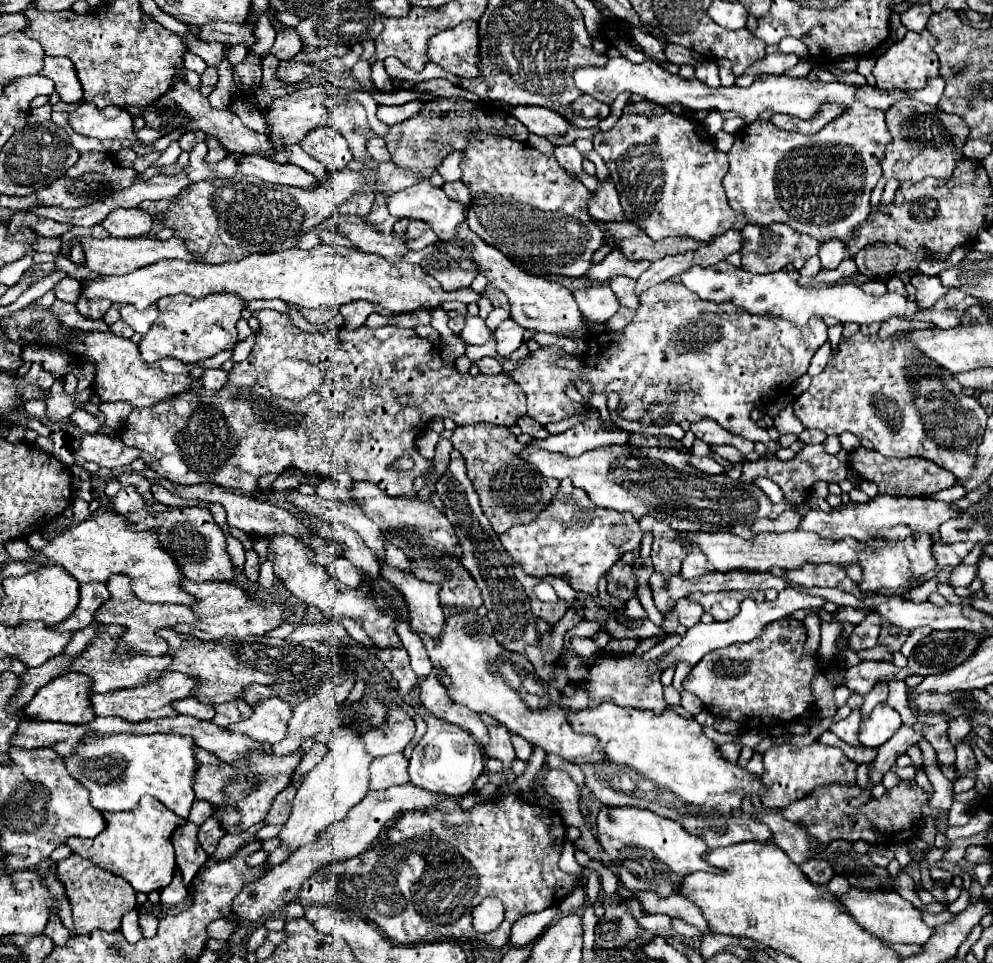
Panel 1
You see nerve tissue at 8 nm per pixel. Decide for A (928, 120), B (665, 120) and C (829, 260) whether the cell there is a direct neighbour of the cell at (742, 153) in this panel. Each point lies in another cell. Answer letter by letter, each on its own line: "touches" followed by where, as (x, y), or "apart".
A: touches (886, 145)
B: touches (727, 196)
C: touches (831, 238)

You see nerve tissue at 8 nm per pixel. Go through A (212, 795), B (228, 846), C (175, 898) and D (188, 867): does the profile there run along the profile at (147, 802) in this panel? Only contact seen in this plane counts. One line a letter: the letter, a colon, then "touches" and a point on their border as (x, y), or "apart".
A: apart
B: apart
C: touches (170, 881)
D: touches (172, 843)

